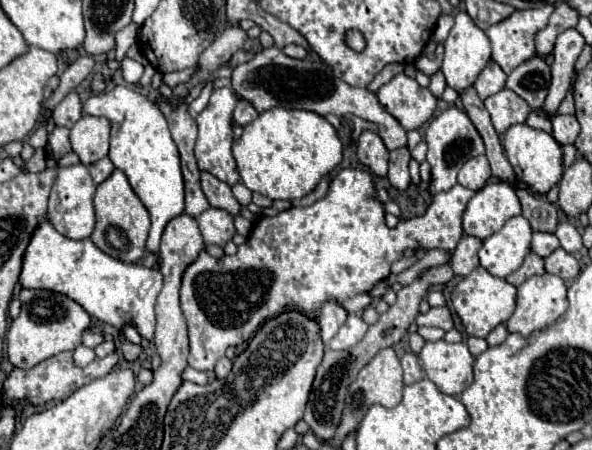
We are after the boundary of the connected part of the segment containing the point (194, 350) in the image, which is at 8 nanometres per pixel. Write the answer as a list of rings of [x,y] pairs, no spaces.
[[[342,169],[342,171],[332,179],[326,197],[322,197],[322,199],[316,201],[314,205],[310,205],[310,207],[290,207],[290,209],[286,209],[286,211],[280,211],[280,213],[274,215],[274,217],[264,217],[264,219],[260,219],[260,221],[254,225],[254,229],[252,229],[250,237],[246,239],[246,243],[240,245],[238,251],[236,251],[232,257],[230,257],[230,255],[224,255],[222,259],[214,259],[214,257],[210,257],[206,251],[202,251],[202,253],[198,255],[196,263],[192,263],[192,267],[188,267],[188,271],[184,273],[182,291],[180,291],[182,311],[184,311],[184,317],[186,317],[186,321],[188,321],[188,337],[190,337],[188,365],[194,367],[194,369],[198,369],[198,371],[204,371],[204,373],[214,371],[216,361],[218,361],[220,357],[224,357],[224,351],[226,351],[228,347],[236,347],[236,345],[252,339],[260,325],[264,325],[268,319],[280,315],[282,311],[298,309],[300,313],[312,313],[312,311],[322,309],[322,305],[324,305],[326,301],[330,301],[330,299],[342,303],[344,299],[354,297],[354,295],[358,295],[358,293],[368,293],[378,281],[382,281],[382,279],[386,279],[386,277],[390,275],[390,265],[392,265],[394,261],[398,261],[406,249],[416,249],[416,247],[422,245],[422,247],[428,249],[428,251],[430,251],[430,249],[454,251],[456,243],[462,239],[462,213],[464,213],[464,209],[466,209],[466,203],[468,203],[474,195],[476,195],[476,191],[466,189],[466,187],[462,187],[462,185],[454,185],[452,189],[438,193],[438,195],[434,197],[432,205],[428,207],[428,211],[426,211],[422,217],[412,217],[412,219],[408,219],[408,221],[400,221],[400,223],[398,223],[398,229],[388,229],[388,227],[386,227],[386,221],[384,221],[386,211],[384,211],[384,205],[376,199],[376,187],[374,187],[374,179],[372,179],[370,171],[364,171],[364,169]]]

